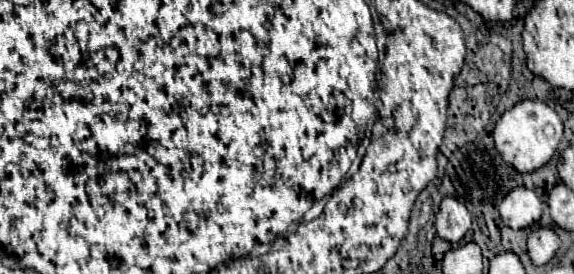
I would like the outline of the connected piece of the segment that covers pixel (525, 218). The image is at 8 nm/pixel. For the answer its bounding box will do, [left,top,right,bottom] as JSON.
[499,187,543,229]

